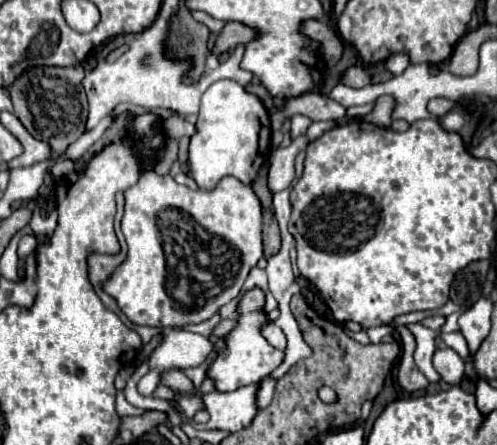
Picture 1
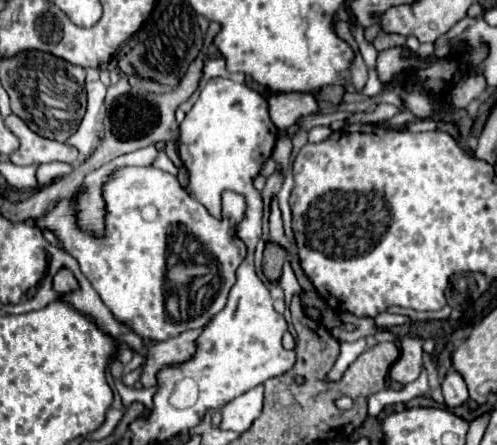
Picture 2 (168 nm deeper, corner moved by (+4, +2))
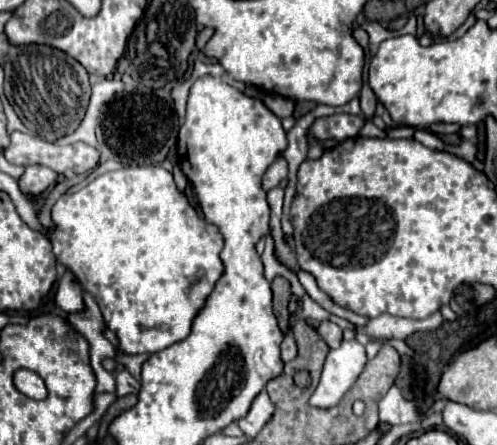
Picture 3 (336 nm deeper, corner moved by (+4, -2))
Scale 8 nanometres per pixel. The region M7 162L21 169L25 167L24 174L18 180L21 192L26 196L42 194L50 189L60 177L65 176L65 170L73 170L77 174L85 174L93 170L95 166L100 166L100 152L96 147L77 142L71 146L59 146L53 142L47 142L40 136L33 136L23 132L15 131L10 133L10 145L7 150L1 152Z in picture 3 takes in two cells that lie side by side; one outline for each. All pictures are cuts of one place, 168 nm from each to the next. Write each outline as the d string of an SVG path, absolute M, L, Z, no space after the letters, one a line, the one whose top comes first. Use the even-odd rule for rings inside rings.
M18 131L10 133L9 148L1 153L7 162L19 169L29 165L42 164L58 172L59 177L65 176L63 174L65 170L73 170L77 174L85 174L85 172L93 170L95 166L100 166L100 152L96 147L91 147L81 142L71 144L71 146L59 146L59 144L45 141L40 136Z
M42 164L25 167L24 174L18 180L21 192L26 196L42 194L60 179L58 172Z

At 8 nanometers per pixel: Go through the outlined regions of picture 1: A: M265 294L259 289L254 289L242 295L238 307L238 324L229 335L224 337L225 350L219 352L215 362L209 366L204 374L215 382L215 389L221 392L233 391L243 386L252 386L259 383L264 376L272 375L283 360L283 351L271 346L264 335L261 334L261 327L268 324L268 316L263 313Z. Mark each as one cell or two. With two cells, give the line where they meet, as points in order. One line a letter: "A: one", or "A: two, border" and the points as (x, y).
A: one

